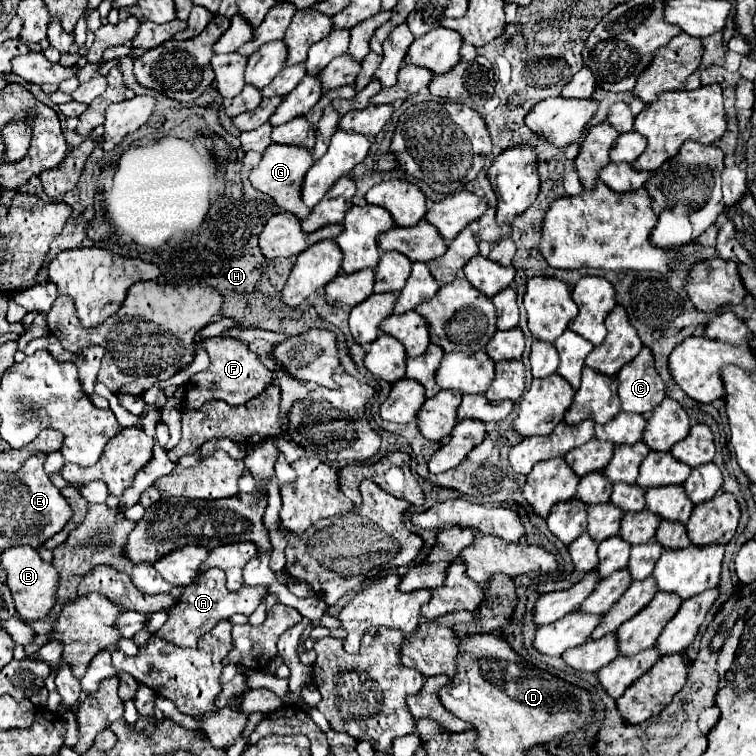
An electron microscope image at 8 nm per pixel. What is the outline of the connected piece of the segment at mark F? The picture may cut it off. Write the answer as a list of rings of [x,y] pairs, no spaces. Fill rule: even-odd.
[[[218,336],[218,338],[206,338],[202,346],[210,356],[210,366],[204,372],[194,374],[188,382],[188,388],[208,390],[210,398],[220,398],[228,402],[230,406],[240,406],[256,398],[272,382],[272,370],[268,370],[260,362],[260,358],[248,350],[246,342],[236,340],[236,338]]]

